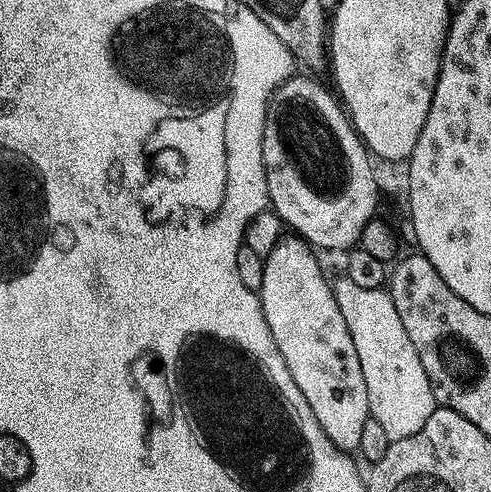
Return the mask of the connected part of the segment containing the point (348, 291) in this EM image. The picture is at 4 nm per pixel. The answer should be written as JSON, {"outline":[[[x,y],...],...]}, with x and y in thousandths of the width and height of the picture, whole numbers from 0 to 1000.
{"outline":[[[701,557],[688,561],[688,569],[680,567],[676,571],[678,596],[690,614],[690,630],[699,630],[699,654],[707,654],[707,671],[715,679],[715,695],[723,695],[723,720],[731,720],[731,744],[739,744],[739,776],[747,776],[747,817],[752,819],[754,848],[764,858],[772,858],[772,866],[780,866],[780,876],[788,880],[788,890],[794,898],[813,890],[829,890],[837,882],[845,882],[845,874],[862,874],[870,850],[878,850],[886,827],[878,776],[870,768],[870,752],[862,752],[862,736],[853,736],[853,720],[845,713],[837,687],[829,687],[829,671],[821,671],[821,652],[813,646],[813,630],[804,630],[804,614],[792,604],[790,591],[784,585],[739,589],[739,581],[723,581],[723,573],[715,573],[709,561]]]}

